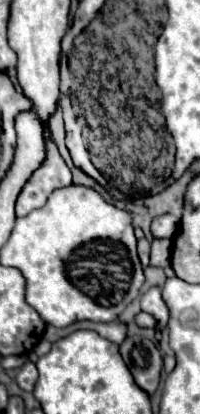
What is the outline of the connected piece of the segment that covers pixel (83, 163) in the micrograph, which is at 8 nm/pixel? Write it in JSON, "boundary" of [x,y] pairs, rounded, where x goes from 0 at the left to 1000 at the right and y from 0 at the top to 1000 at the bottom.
{"boundary":[[[325,200],[305,205],[295,254],[305,254],[305,263],[315,263],[315,283],[325,283],[335,360],[345,360],[345,370],[355,370],[355,384],[365,384],[375,403],[395,403],[415,418],[435,418],[445,428],[465,428],[505,452],[555,457],[545,437],[515,437],[515,423],[475,408],[475,399],[465,399],[455,384],[445,384],[445,365],[435,365],[435,355],[425,355],[425,341],[415,341],[415,326],[405,326],[405,307],[395,307],[395,297],[385,297],[385,283],[375,283],[365,258],[355,258],[345,225],[335,225],[335,205],[325,205]]]}

